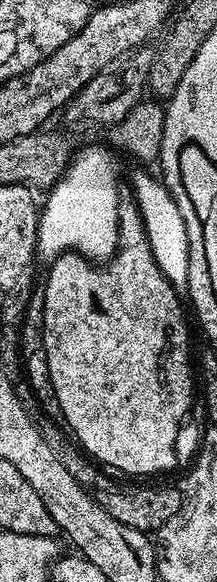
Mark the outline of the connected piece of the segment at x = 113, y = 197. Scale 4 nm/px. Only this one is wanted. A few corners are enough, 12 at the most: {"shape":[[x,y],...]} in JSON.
{"shape":[[112,148],[72,158],[39,217],[40,260],[119,248]]}

